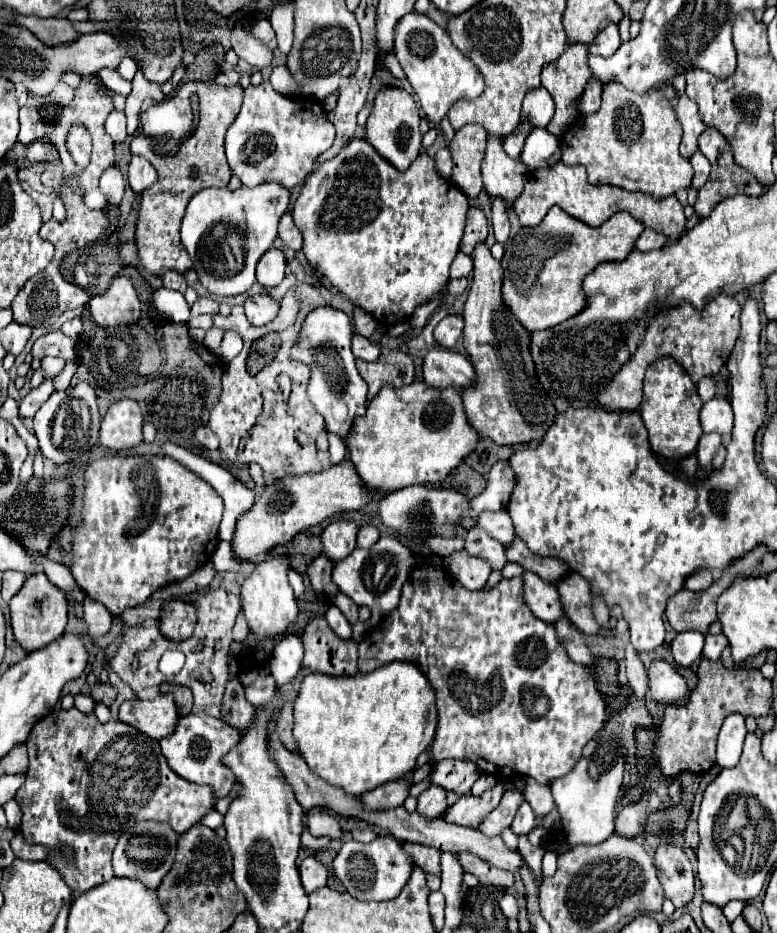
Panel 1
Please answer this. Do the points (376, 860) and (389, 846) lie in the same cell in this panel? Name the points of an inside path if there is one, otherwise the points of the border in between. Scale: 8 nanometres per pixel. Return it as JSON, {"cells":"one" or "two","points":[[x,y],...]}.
{"cells":"one","points":[[380,849]]}

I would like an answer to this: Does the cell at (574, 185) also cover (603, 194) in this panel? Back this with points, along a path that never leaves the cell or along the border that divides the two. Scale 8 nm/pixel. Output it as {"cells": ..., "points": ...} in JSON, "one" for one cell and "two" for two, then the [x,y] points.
{"cells":"one","points":[[590,191]]}

